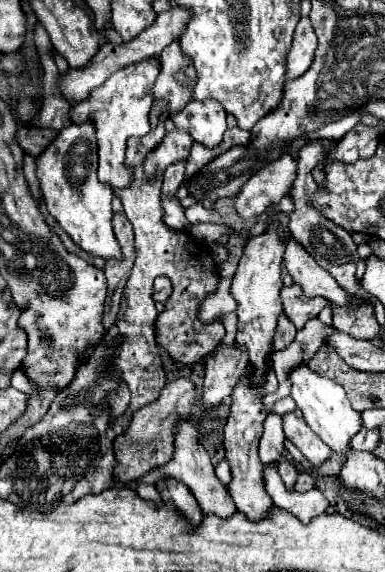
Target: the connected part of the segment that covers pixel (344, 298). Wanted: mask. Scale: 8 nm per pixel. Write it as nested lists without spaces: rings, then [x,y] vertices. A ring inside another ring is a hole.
[[[292,236],[286,242],[286,252],[284,252],[284,266],[286,272],[292,276],[294,284],[298,284],[308,298],[322,296],[332,300],[334,304],[356,304],[362,302],[360,298],[348,296],[332,276],[318,266],[318,262],[300,246],[298,240]]]

